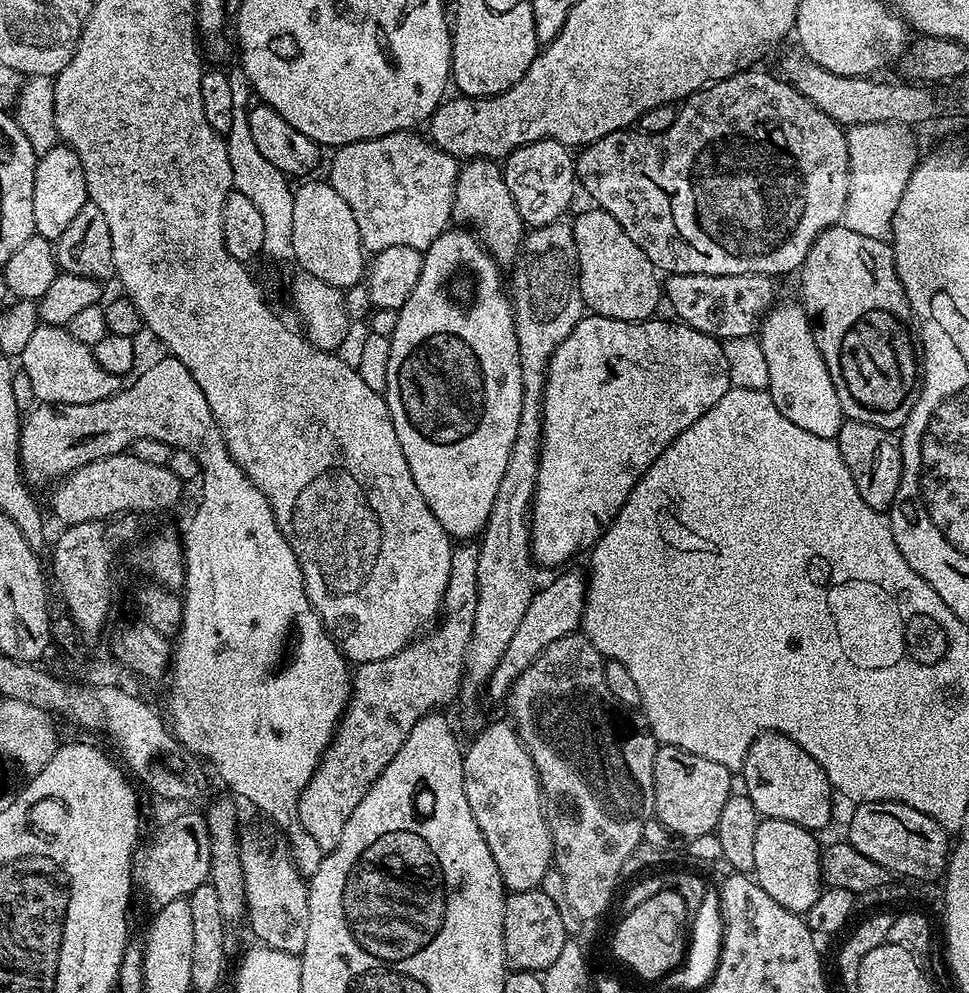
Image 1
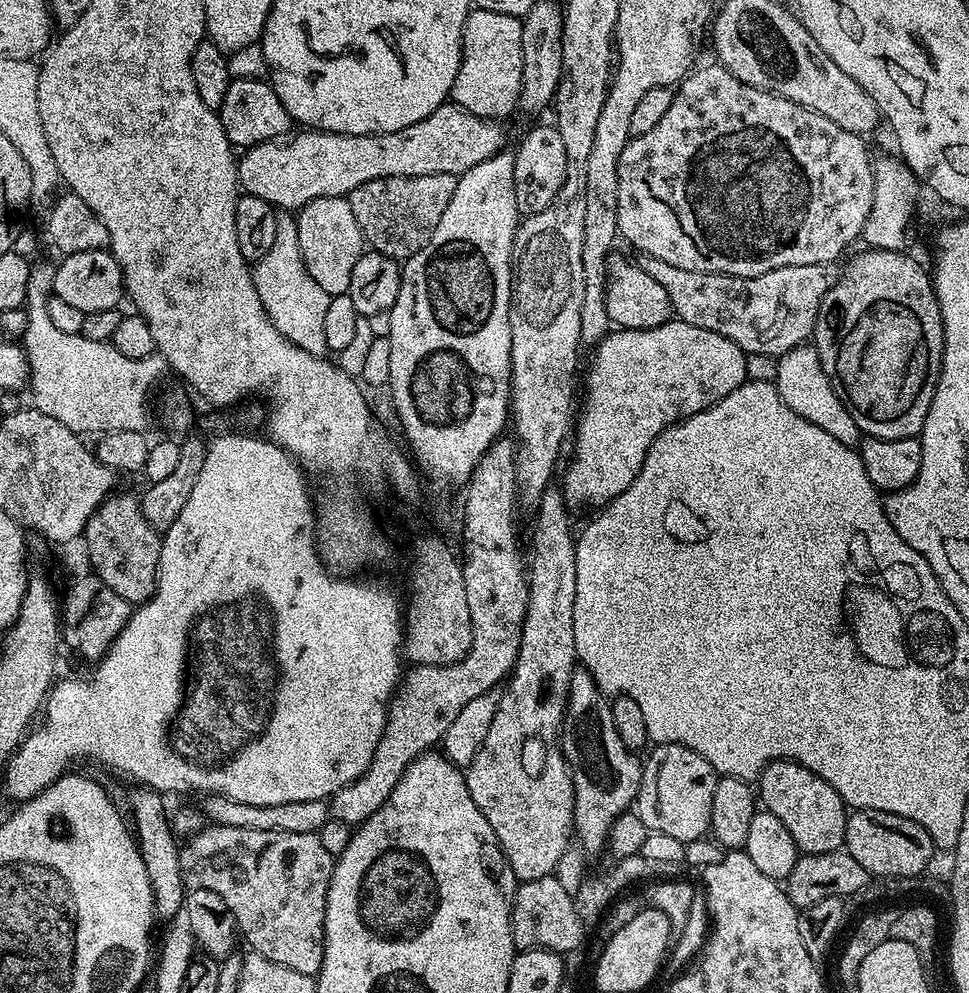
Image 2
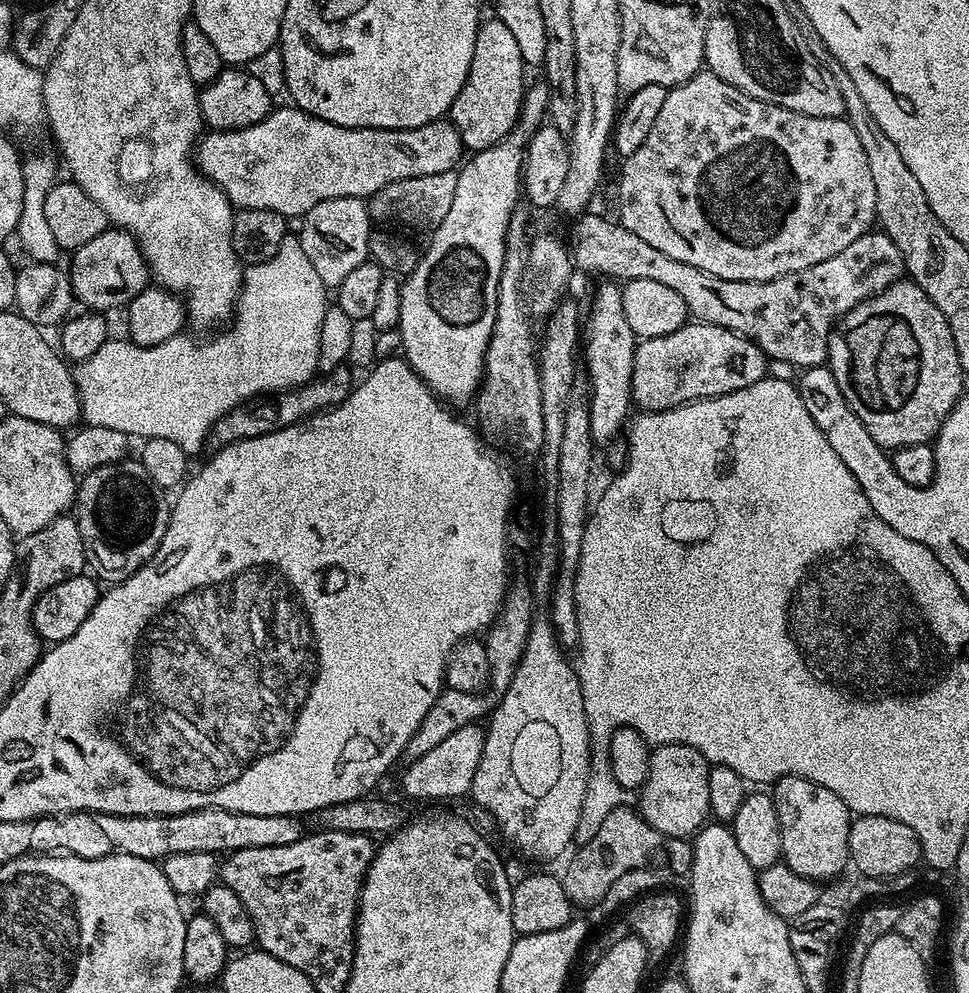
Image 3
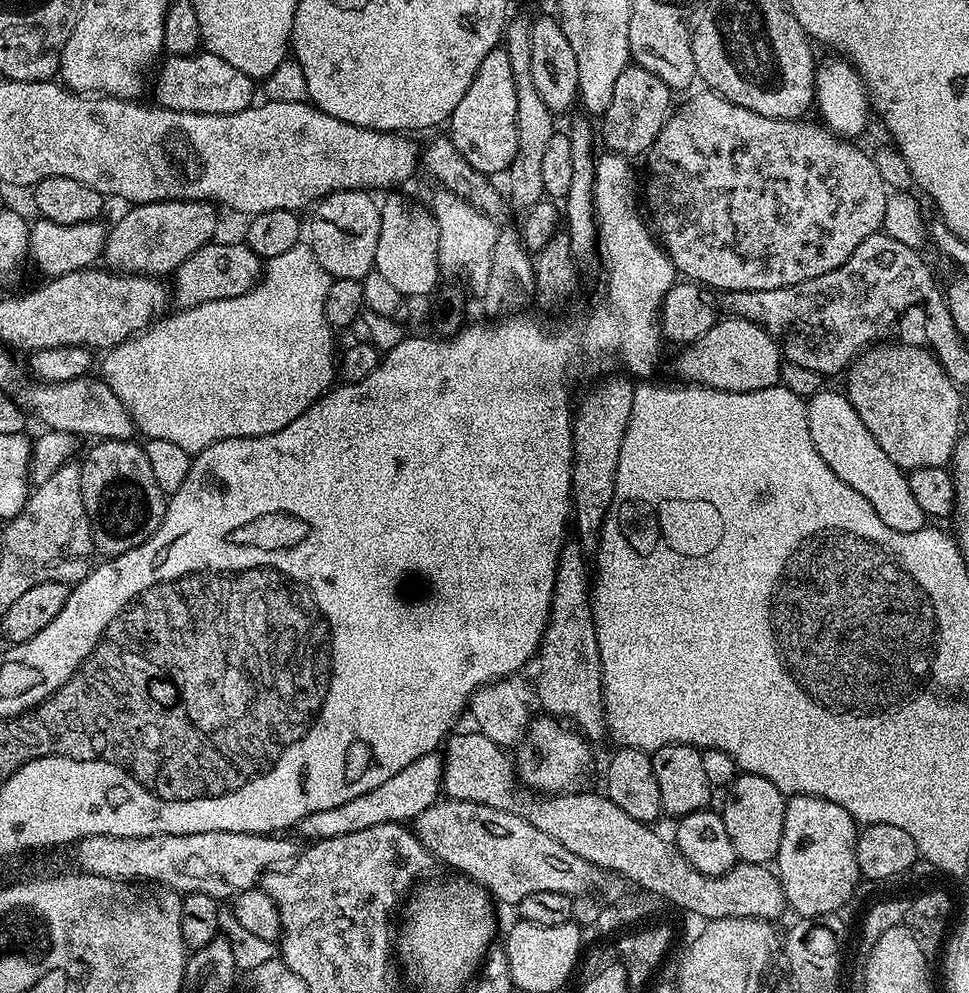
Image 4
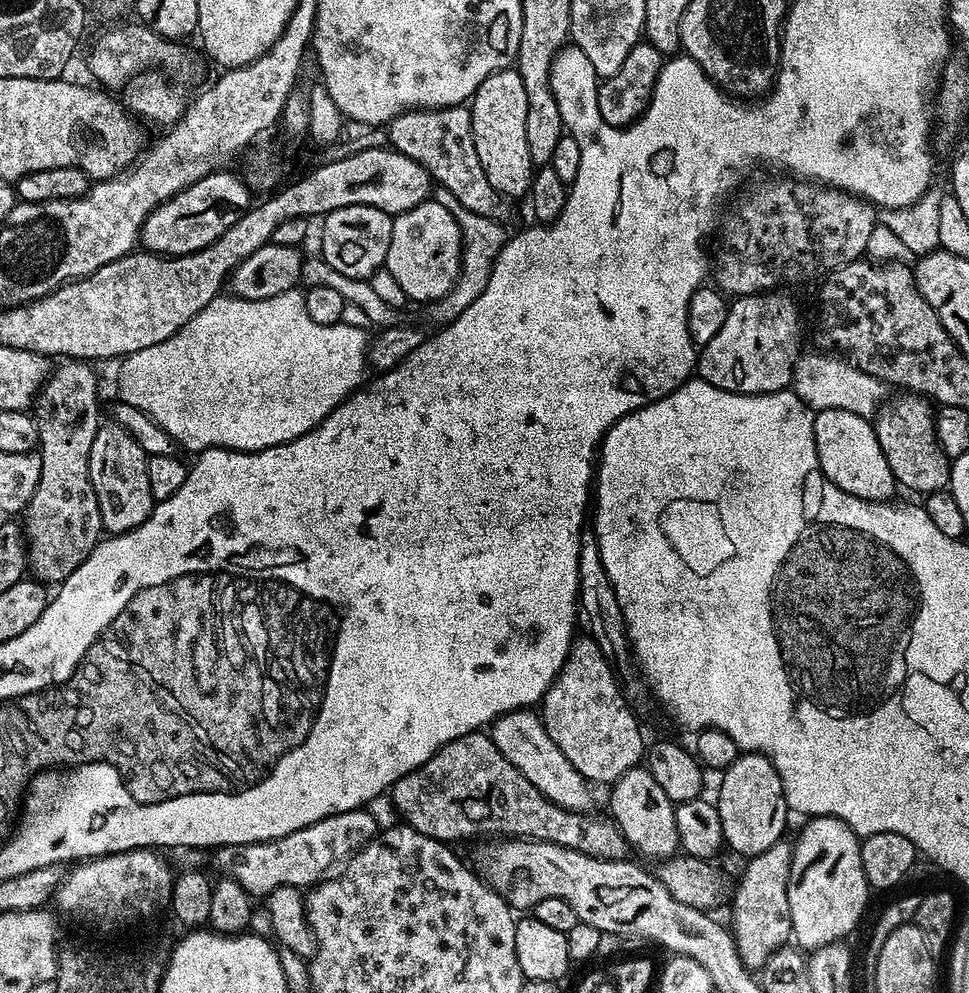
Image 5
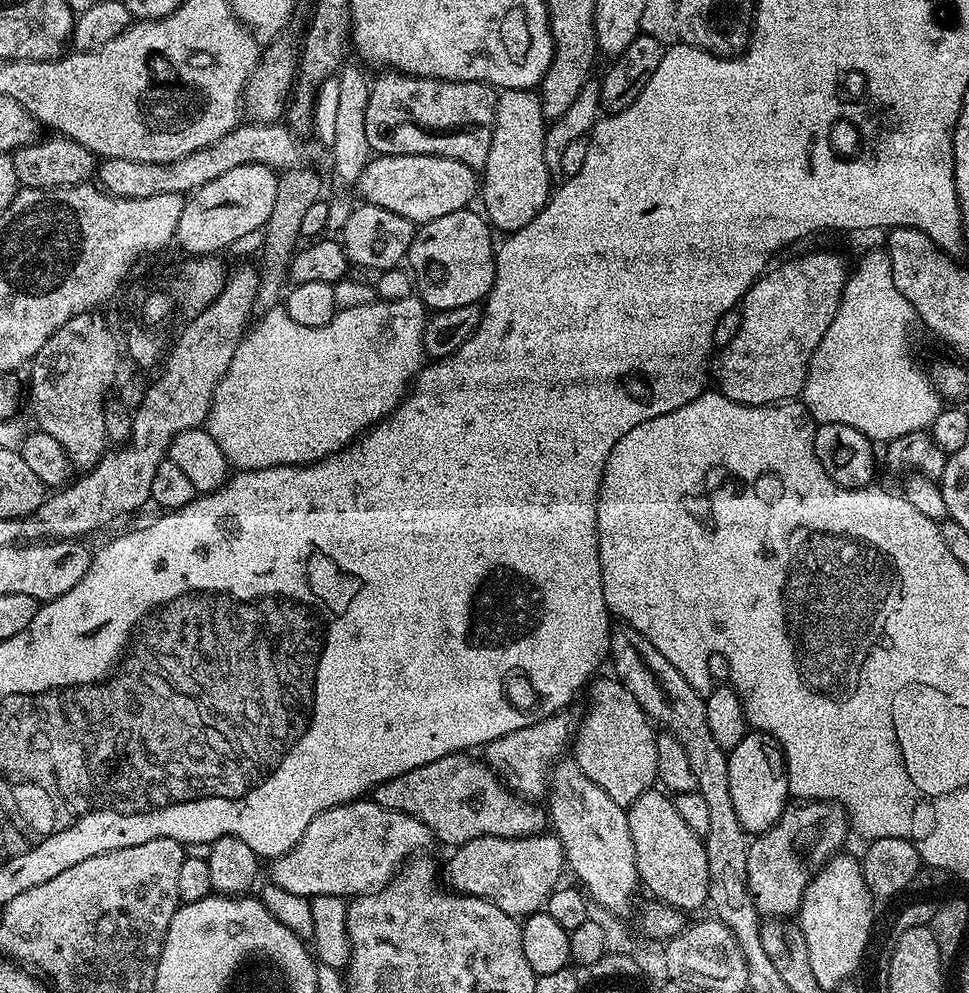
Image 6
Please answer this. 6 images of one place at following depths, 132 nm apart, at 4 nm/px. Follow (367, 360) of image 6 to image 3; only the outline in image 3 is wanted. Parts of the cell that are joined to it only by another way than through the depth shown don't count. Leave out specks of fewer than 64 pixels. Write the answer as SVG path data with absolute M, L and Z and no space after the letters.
M288 235L282 246L278 246L274 258L249 264L243 269L234 315L227 327L220 330L225 332L217 331L212 334L217 336L209 340L195 340L189 334L181 334L166 338L166 342L158 342L158 346L138 346L127 338L109 338L95 354L90 354L90 358L79 361L74 375L83 423L122 430L122 434L130 438L166 438L178 442L184 452L195 454L200 447L205 447L214 422L230 410L257 398L287 392L289 388L301 388L317 375L319 335L326 307L324 292L326 286L322 278L318 278L310 258L306 258L299 235Z

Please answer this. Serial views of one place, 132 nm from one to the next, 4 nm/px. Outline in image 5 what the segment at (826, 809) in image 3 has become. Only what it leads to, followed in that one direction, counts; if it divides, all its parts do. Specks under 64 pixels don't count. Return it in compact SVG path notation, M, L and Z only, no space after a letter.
M813 816L803 821L804 829L797 834L792 844L788 905L790 906L790 936L801 949L815 950L827 944L839 944L860 924L864 907L868 904L870 885L862 870L861 837L833 816Z

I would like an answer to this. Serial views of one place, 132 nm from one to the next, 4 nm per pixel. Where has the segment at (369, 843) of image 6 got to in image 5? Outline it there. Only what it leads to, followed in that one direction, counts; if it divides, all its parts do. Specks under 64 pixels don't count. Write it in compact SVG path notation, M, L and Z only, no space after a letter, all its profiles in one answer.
M355 808L349 812L334 814L330 818L322 818L316 824L294 830L294 834L286 834L277 840L257 844L227 844L224 848L215 849L211 856L220 874L242 886L249 896L267 898L274 890L278 890L278 886L311 889L337 865L369 844L377 834L375 818L368 810Z

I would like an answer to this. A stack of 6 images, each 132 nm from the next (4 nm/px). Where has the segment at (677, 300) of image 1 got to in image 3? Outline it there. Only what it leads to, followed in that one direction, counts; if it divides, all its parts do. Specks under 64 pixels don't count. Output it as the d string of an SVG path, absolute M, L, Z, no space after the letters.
M584 214L579 217L580 220L572 228L572 244L570 240L570 255L574 261L575 267L580 268L584 272L601 272L604 278L611 278L616 282L627 282L629 280L637 280L638 278L650 278L654 282L660 283L662 286L667 286L669 290L675 290L678 295L683 298L688 307L689 317L693 321L702 324L713 324L714 326L722 326L731 332L737 332L739 336L744 336L747 340L752 340L756 345L763 350L765 357L768 360L782 359L785 362L790 362L797 368L803 370L806 368L819 368L828 359L828 339L832 333L832 329L836 327L841 316L846 315L850 310L854 310L854 306L858 306L863 300L869 300L870 297L876 296L882 290L886 290L890 285L895 284L897 280L905 275L904 259L898 250L898 246L894 246L894 242L882 230L870 230L862 238L854 238L854 242L850 242L850 246L846 246L846 250L842 250L842 254L834 254L834 258L826 258L826 262L818 262L818 266L810 266L806 270L798 270L794 274L786 274L782 278L774 278L766 282L746 282L745 280L731 280L730 278L718 278L714 274L706 274L706 270L698 270L698 266L690 266L686 262L678 262L678 258L670 258L670 254L662 254L662 250L657 250L654 246L650 246L650 242L642 242L642 238L638 238L638 234L634 234L630 230L626 230L620 223L608 220L603 220L600 216L588 216Z

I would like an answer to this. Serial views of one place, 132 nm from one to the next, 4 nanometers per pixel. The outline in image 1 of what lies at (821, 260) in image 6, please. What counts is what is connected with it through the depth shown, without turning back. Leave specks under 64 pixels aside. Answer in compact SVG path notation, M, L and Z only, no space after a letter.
M585 314L566 334L566 338L554 350L554 354L548 363L548 377L544 383L544 399L542 401L542 419L544 425L540 431L540 465L538 466L538 478L536 489L532 499L532 514L530 527L532 529L532 558L537 565L545 564L552 568L555 564L564 564L575 552L587 553L599 540L600 535L612 525L612 520L622 510L622 506L630 498L630 490L634 490L636 483L650 470L650 466L698 418L722 398L728 389L732 387L730 370L727 368L726 356L723 354L723 343L710 334L702 334L702 330L694 330L689 324L677 322L675 319L660 320L619 320L618 318L606 318L595 314Z

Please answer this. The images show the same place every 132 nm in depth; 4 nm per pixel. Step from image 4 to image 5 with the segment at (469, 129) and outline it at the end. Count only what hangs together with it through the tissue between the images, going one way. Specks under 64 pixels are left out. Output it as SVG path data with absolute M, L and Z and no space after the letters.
M510 67L490 74L473 94L470 107L474 150L486 182L490 182L501 197L527 197L534 165L530 158L530 146L526 146L526 86L519 72Z

